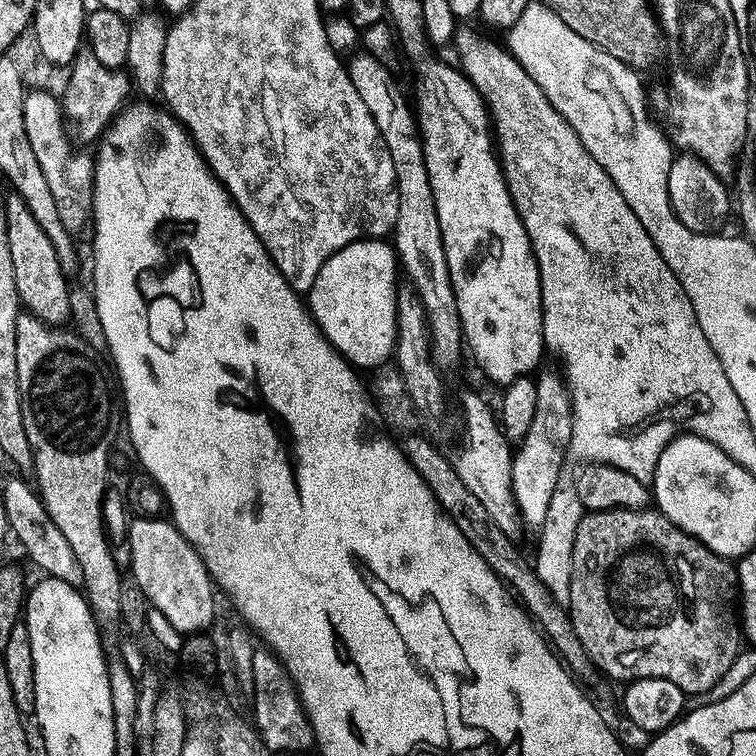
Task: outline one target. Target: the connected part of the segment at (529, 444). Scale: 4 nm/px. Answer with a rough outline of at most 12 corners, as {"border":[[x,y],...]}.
{"border":[[536,378],[534,419],[512,462],[513,497],[539,525],[572,438],[572,401]]}

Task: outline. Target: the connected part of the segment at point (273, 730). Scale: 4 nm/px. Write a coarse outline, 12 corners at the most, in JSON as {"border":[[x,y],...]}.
{"border":[[256,650],[254,727],[269,753],[304,752],[312,724],[288,671]]}

